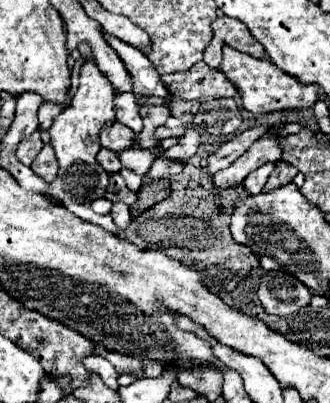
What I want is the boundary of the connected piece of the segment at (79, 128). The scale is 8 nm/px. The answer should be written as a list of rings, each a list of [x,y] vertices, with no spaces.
[[[84,59],[84,65],[80,69],[78,91],[72,97],[70,105],[54,119],[50,127],[50,137],[52,137],[50,143],[54,147],[60,171],[58,171],[58,179],[48,185],[48,195],[60,199],[62,205],[80,219],[100,225],[108,233],[120,235],[120,229],[112,223],[110,215],[98,215],[90,209],[90,201],[94,201],[96,197],[104,197],[104,189],[108,185],[108,173],[96,163],[96,153],[100,151],[100,141],[98,141],[100,127],[104,123],[114,121],[114,113],[116,113],[114,95],[116,89],[106,79],[106,75],[100,73],[100,69],[92,59]]]

